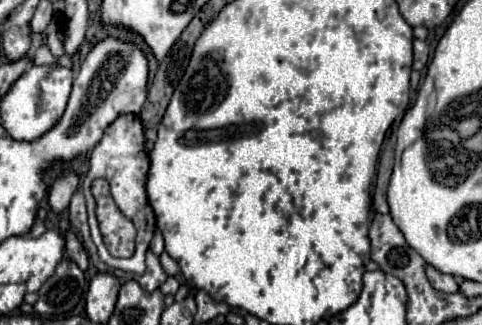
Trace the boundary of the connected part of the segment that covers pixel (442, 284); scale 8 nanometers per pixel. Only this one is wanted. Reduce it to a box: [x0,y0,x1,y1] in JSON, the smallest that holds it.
[426,265,458,293]

